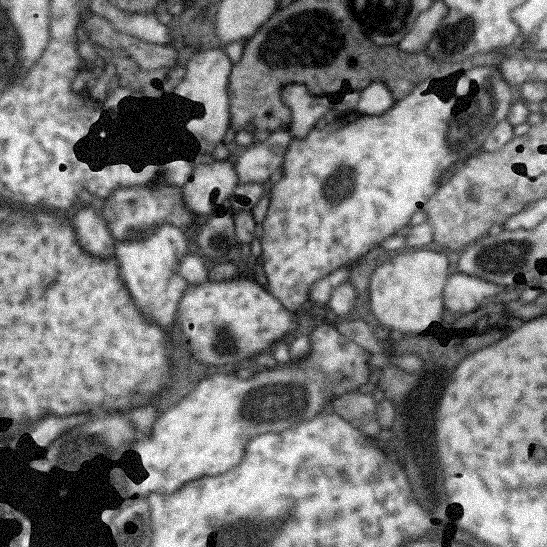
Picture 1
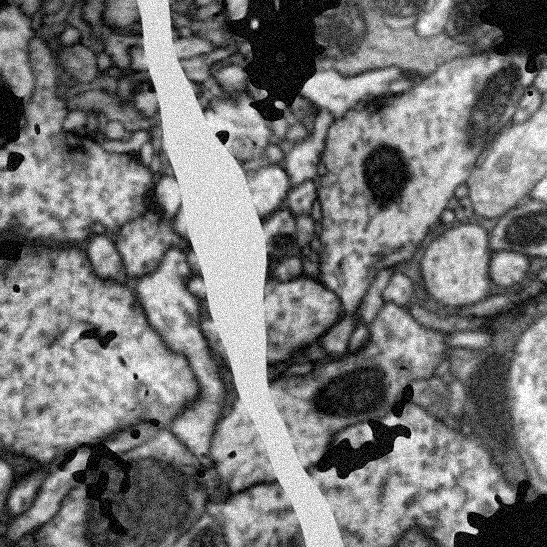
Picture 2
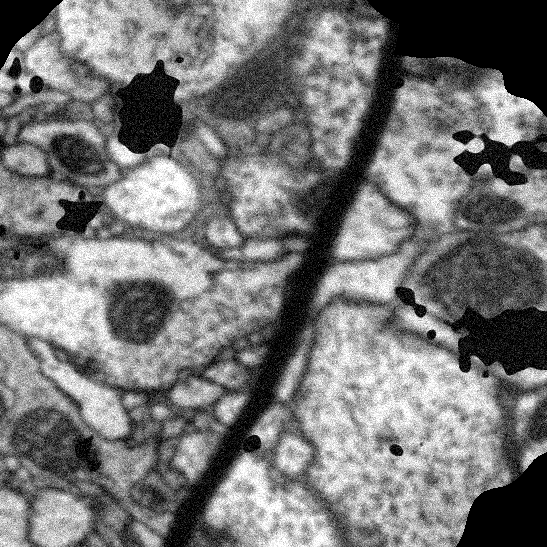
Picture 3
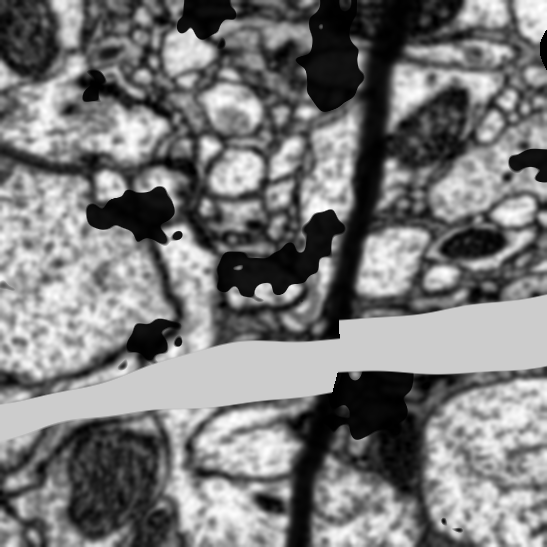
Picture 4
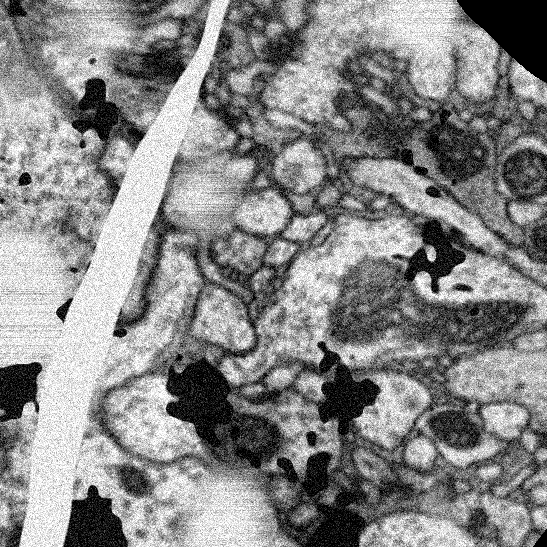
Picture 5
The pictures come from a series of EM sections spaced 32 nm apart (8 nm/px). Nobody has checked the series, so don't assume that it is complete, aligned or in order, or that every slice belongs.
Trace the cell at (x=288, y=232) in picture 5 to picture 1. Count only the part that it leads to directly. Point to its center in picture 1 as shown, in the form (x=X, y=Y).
(x=257, y=163)

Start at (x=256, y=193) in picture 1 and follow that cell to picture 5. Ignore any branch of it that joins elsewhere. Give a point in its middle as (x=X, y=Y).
(x=279, y=253)

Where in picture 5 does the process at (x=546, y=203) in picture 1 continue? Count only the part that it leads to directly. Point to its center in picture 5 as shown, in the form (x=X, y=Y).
(x=505, y=422)

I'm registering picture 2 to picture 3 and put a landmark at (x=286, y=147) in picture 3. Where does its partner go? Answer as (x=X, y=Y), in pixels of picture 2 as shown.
(x=431, y=391)

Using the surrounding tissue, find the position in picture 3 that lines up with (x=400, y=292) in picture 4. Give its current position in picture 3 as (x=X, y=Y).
(x=164, y=162)

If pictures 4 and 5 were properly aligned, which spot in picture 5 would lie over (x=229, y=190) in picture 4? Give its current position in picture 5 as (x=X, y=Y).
(x=250, y=224)

